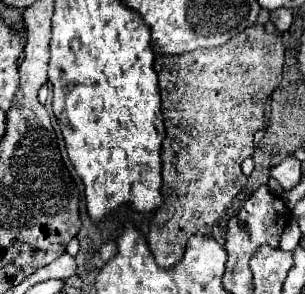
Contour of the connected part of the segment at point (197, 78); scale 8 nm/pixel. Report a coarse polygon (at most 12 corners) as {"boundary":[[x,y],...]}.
{"boundary":[[258,23],[158,55],[162,205],[176,265],[244,189],[282,35]]}

